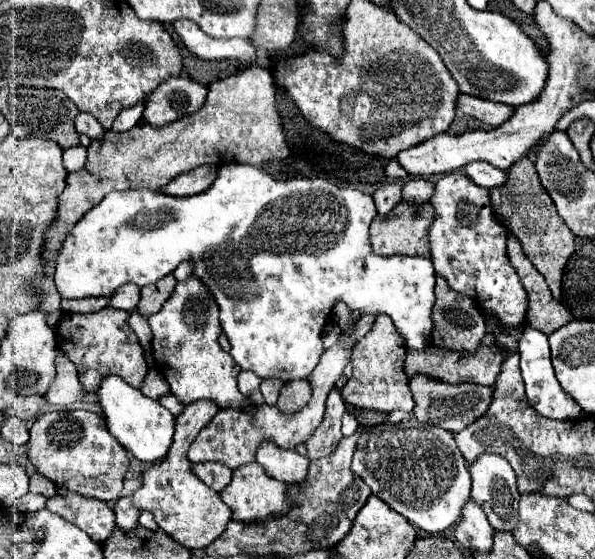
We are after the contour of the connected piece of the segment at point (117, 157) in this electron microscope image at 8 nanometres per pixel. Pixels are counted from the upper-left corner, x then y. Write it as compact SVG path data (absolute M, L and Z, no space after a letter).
M253 65L237 75L231 75L227 79L219 79L215 83L209 85L209 93L207 93L207 101L205 105L187 117L181 117L165 127L151 127L151 125L135 125L133 129L125 131L125 133L115 133L115 131L105 131L105 137L91 141L91 145L87 147L87 163L81 171L69 173L67 177L67 187L63 191L63 195L59 197L59 211L55 217L55 223L51 225L49 233L47 233L47 241L45 241L45 273L47 277L43 281L39 281L39 311L43 311L45 315L55 313L61 309L61 295L57 293L55 285L53 285L53 265L55 265L55 255L61 247L61 241L65 239L65 235L71 231L73 223L79 221L81 215L85 215L89 209L93 209L107 193L111 191L125 191L125 189L137 189L137 187L147 187L147 189L161 189L163 185L167 185L171 179L175 179L179 173L195 169L199 165L225 165L225 163L247 163L247 165L263 165L265 161L273 161L273 159L289 159L291 151L289 145L285 141L285 131L283 131L283 121L277 109L277 99L275 99L275 81L273 75L263 69L261 65Z

